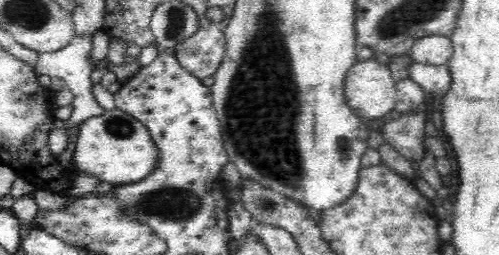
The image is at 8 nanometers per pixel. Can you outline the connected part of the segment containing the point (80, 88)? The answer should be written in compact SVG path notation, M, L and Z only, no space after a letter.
M74 34L70 43L59 49L48 53L38 52L38 65L36 65L36 73L38 76L44 77L46 80L60 79L64 83L64 87L70 89L74 94L74 99L70 105L73 110L68 120L60 121L54 124L54 128L71 128L79 125L82 121L90 119L90 117L98 117L105 112L104 107L98 104L95 94L92 93L93 82L90 75L95 69L91 61L90 51L92 51L92 34L78 35Z

